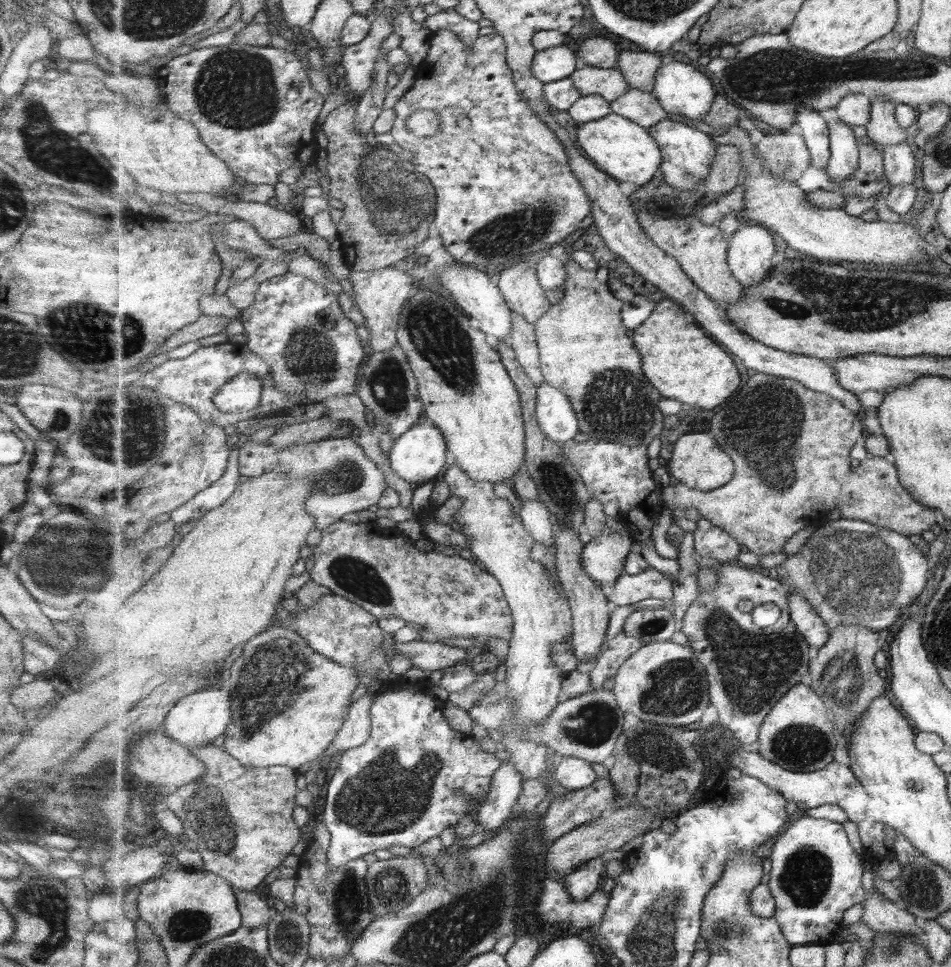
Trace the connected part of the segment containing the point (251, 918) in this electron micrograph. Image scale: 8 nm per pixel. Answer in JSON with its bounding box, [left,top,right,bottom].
[235,889,278,928]

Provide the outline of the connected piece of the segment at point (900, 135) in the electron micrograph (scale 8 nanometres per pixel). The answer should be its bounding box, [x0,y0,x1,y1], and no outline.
[866,95,906,148]

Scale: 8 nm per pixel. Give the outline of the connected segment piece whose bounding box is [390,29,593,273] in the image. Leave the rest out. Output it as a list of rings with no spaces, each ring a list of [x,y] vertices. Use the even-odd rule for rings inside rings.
[[[447,29],[438,30],[433,36],[431,49],[428,53],[428,58],[425,60],[429,69],[428,76],[417,76],[415,83],[404,93],[399,101],[393,106],[396,119],[391,128],[390,134],[394,137],[394,142],[397,142],[405,151],[414,152],[411,162],[417,171],[422,175],[427,176],[434,184],[437,194],[437,210],[435,217],[435,229],[442,239],[444,248],[449,254],[462,264],[467,264],[479,268],[479,270],[487,273],[495,268],[511,268],[515,264],[523,260],[533,258],[535,252],[548,250],[553,244],[559,244],[563,240],[567,240],[569,236],[573,236],[579,229],[579,224],[591,215],[593,210],[593,200],[589,197],[588,191],[583,187],[583,183],[579,177],[575,177],[575,171],[571,167],[571,157],[567,146],[563,145],[561,137],[558,136],[555,129],[551,125],[547,125],[537,111],[529,105],[527,97],[523,95],[523,91],[519,91],[515,85],[513,78],[513,69],[509,67],[506,53],[507,46],[504,38],[497,32],[486,31],[481,34],[481,38],[475,40],[471,45],[472,52],[467,52],[467,44],[455,34],[455,32]],[[421,110],[435,110],[441,118],[441,129],[435,131],[435,134],[427,137],[419,137],[409,131],[407,120],[413,112],[421,112]]]

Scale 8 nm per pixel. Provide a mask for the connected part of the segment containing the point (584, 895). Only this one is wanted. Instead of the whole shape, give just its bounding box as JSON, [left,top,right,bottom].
[564,857,606,902]

